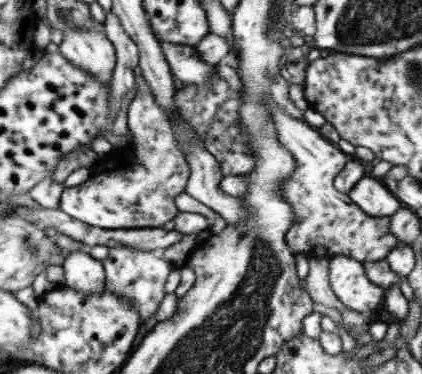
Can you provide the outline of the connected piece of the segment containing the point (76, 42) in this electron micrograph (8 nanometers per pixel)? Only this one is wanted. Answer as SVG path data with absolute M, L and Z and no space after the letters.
M104 27L101 30L91 28L69 28L64 32L59 53L67 58L70 64L83 68L102 84L111 82L115 67L115 48L105 35Z

